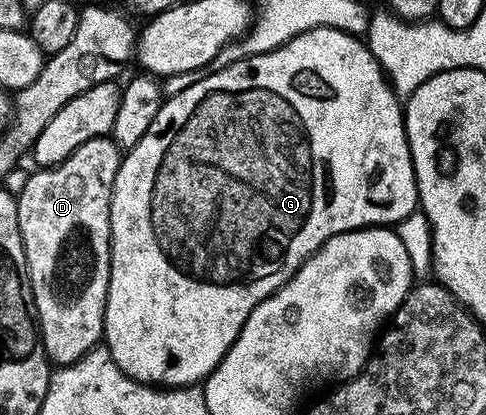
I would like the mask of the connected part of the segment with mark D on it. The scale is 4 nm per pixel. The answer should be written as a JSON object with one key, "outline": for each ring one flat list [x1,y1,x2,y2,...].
{"outline":[[111,137,86,140,73,152,65,162,59,162,56,166,33,169,33,174,24,182,24,187,18,190,16,207,18,208,18,228,22,232,22,244,28,261,28,279,32,285,32,304,36,308,36,321,40,327,40,338,44,342,44,353,48,355,49,363,57,367,74,364,86,352,90,352,96,346,101,345,104,337,104,313,106,312,106,296,110,284,110,260,112,259,112,241,110,240,110,200,114,180,118,176,118,168,122,161,122,151,112,141]]}

